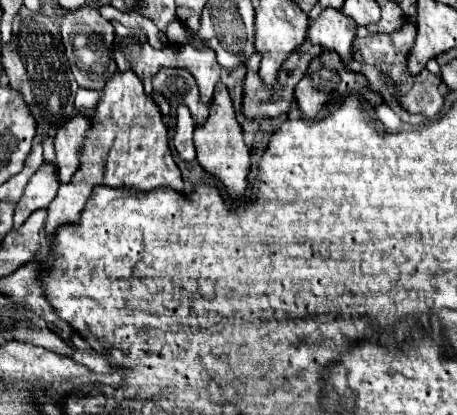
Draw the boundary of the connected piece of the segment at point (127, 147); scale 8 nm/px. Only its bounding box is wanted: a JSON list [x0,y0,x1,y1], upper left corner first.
[46,72,184,236]

